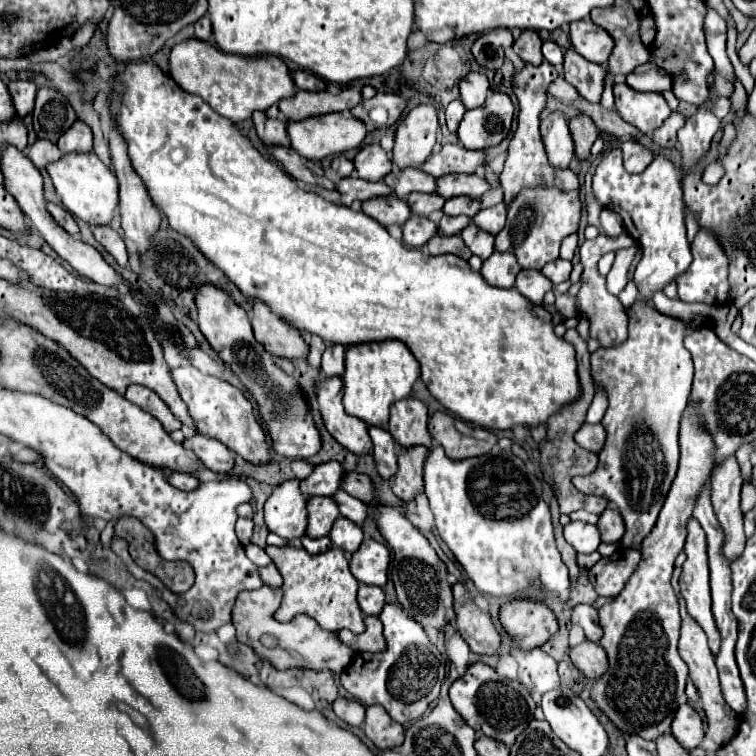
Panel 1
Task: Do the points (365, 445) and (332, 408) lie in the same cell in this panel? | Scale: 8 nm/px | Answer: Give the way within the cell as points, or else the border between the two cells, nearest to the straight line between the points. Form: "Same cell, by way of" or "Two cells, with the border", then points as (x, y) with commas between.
Same cell, by way of (359, 444)

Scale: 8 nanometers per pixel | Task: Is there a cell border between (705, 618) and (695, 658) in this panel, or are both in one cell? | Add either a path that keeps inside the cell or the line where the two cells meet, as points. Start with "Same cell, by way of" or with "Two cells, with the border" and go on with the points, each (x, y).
Two cells, with the border (687, 609), (693, 616), (693, 619), (699, 623), (707, 634), (709, 649), (716, 656)

